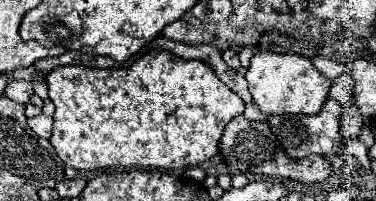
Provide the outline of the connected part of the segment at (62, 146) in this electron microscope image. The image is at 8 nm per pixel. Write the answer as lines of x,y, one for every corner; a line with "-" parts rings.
152,48
146,54
142,54
132,66
128,68
86,68
86,66
58,66
54,68
48,76
46,76
46,84
48,84
48,96
56,106
54,112
54,130
50,136
50,144
54,146
56,154
60,156
60,160
68,166
72,166
74,170
102,170
102,168
166,168
166,170
180,170
180,168
188,168
188,166
200,166
202,162
208,162
212,156
218,154
218,140
222,136
224,126
236,116
244,112
244,102
238,94
234,94
232,90
228,90
224,86
224,82
220,82
220,78
214,74
214,70
200,60
182,60
178,56
174,56
168,50
160,50
160,48

